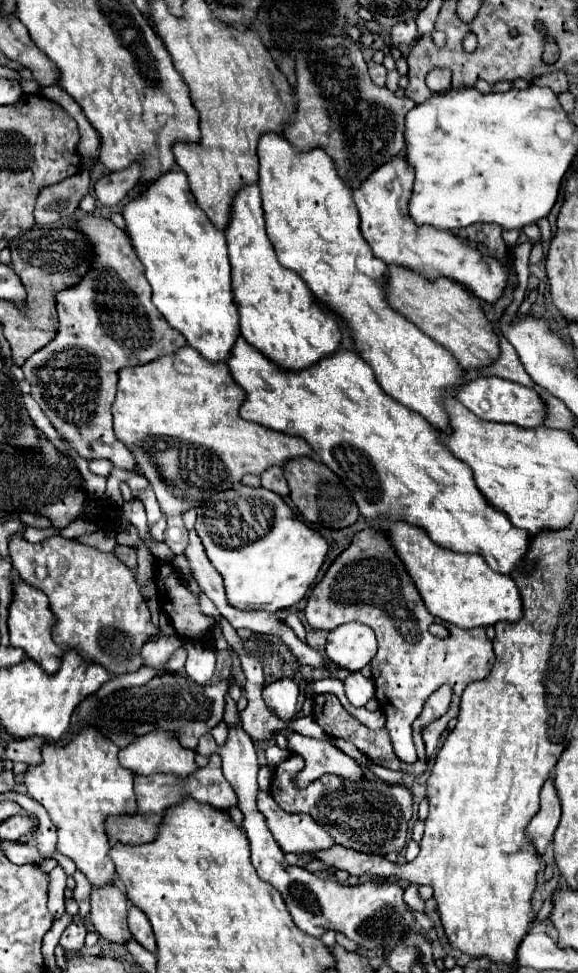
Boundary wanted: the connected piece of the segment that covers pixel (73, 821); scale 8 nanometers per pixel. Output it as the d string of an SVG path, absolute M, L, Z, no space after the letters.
M83 729L83 733L67 731L63 741L67 745L49 745L43 751L43 763L37 767L29 767L25 771L23 775L25 787L27 787L29 797L45 807L53 825L57 827L57 835L59 835L57 851L69 857L77 865L77 869L91 881L93 887L103 887L103 885L115 883L115 867L111 859L107 859L109 841L105 833L105 819L137 813L137 799L133 793L135 773L131 773L131 769L121 767L121 763L117 761L119 749L115 749L111 741L105 741L101 733L95 733L95 729Z

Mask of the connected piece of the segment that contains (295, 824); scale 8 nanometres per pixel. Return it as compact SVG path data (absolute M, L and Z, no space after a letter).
M259 791L257 797L258 810L265 816L267 829L283 853L313 853L333 845L331 835L311 815L285 813L269 792Z

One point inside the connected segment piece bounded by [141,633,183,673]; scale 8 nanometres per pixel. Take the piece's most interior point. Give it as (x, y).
(155, 653)

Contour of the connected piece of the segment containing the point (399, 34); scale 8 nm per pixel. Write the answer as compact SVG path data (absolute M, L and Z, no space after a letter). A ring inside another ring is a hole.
M415 19L397 23L391 29L391 43L393 45L411 45L417 37L419 37L419 33L417 33L417 27L415 27Z

